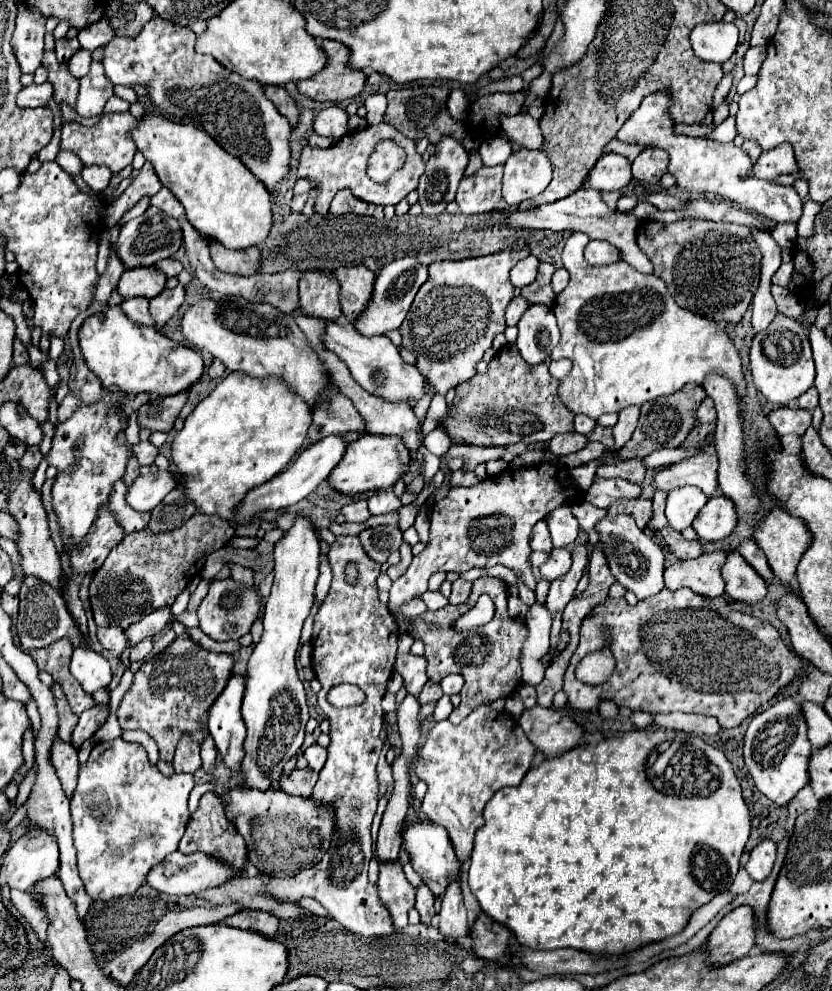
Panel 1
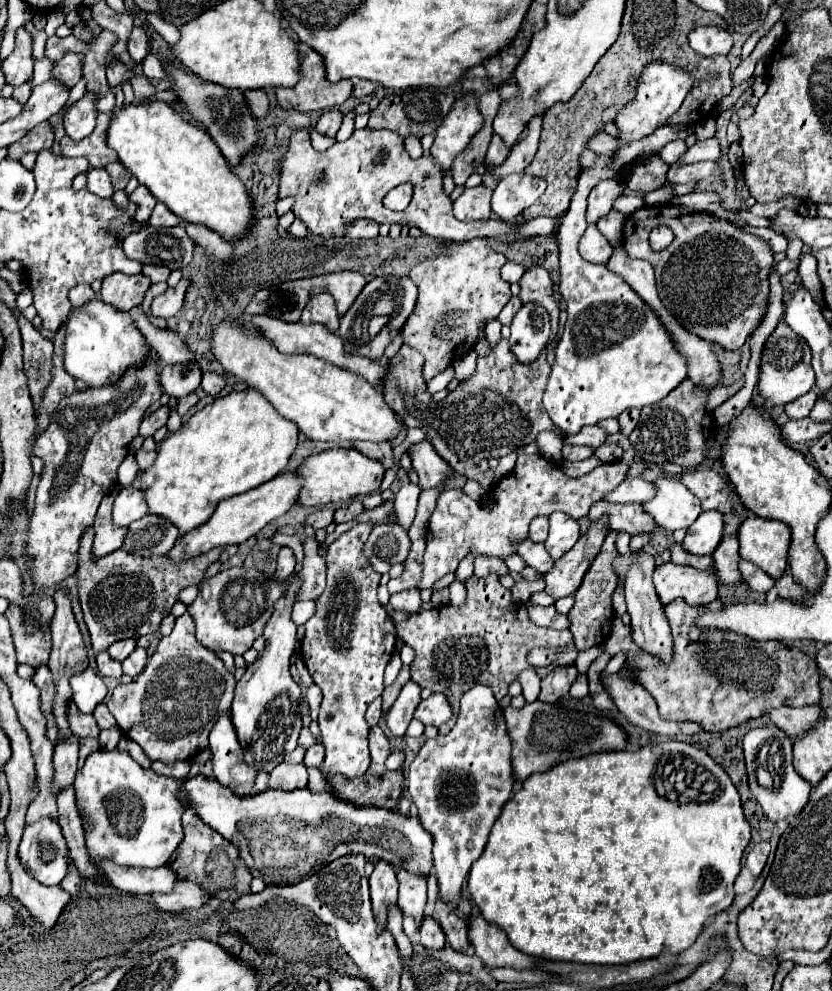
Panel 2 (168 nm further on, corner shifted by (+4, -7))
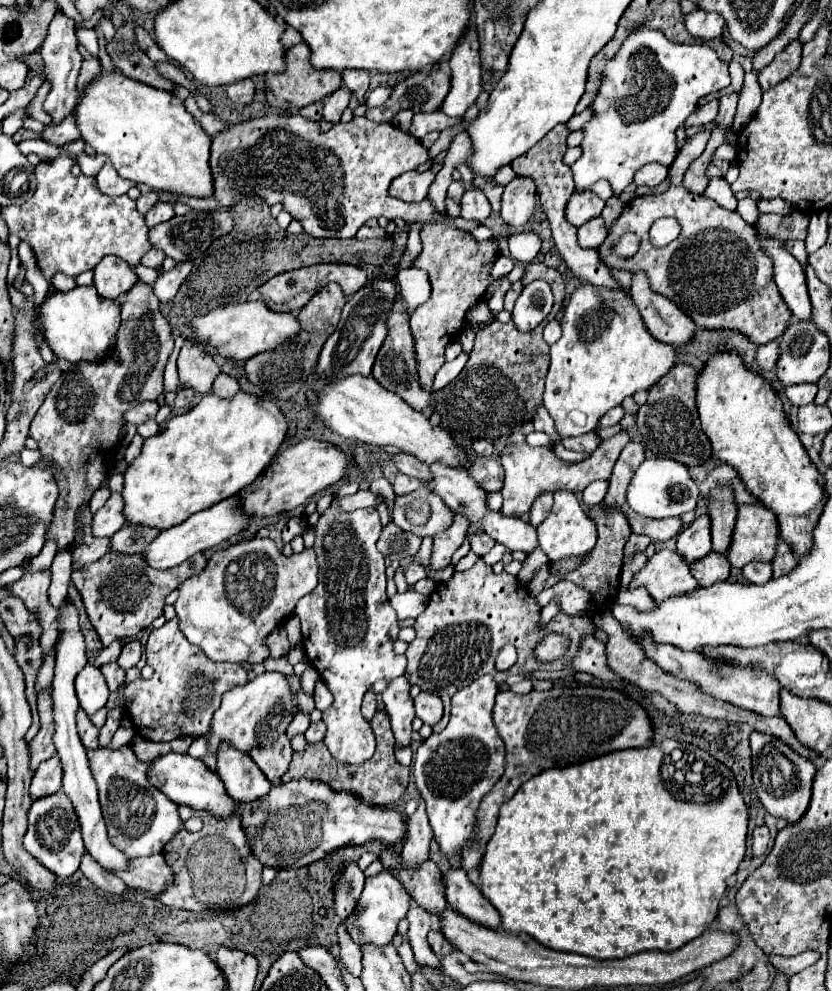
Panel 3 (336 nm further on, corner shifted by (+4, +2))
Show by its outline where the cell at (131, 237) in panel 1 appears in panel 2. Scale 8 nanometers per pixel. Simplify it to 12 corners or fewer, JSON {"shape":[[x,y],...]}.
{"shape":[[182,224],[146,226],[124,240],[128,258],[170,270],[192,262]]}

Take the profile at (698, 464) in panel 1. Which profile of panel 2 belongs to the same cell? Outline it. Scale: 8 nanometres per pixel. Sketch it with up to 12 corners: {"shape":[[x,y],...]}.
{"shape":[[626,478],[604,500],[612,504],[646,502],[654,486]]}

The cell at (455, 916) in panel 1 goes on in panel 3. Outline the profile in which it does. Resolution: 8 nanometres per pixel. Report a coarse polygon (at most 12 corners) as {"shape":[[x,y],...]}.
{"shape":[[488,675],[452,697],[412,775],[446,857],[504,773]]}

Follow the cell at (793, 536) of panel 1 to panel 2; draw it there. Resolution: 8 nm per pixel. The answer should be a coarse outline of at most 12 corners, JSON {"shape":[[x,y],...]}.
{"shape":[[748,516],[738,530],[740,558],[774,580],[788,566],[784,522]]}

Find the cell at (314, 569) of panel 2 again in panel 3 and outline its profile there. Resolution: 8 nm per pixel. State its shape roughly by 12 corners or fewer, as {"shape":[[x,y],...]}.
{"shape":[[272,539],[180,585],[180,629],[212,661],[262,663],[318,585],[314,549]]}

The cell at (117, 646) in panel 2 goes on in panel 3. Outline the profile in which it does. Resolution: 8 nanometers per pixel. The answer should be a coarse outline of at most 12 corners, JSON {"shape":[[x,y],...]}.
{"shape":[[122,641],[112,645],[98,655],[94,665],[116,661],[122,651]]}

